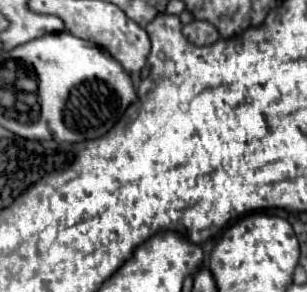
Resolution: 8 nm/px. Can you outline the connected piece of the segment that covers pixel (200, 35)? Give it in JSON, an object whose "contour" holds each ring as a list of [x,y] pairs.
{"contour":[[[192,21],[192,23],[188,23],[188,25],[184,25],[184,29],[182,29],[182,35],[190,41],[190,43],[194,43],[194,45],[212,45],[212,43],[216,43],[218,39],[220,39],[220,35],[218,35],[218,31],[212,27],[212,23],[208,23],[208,21]]]}

